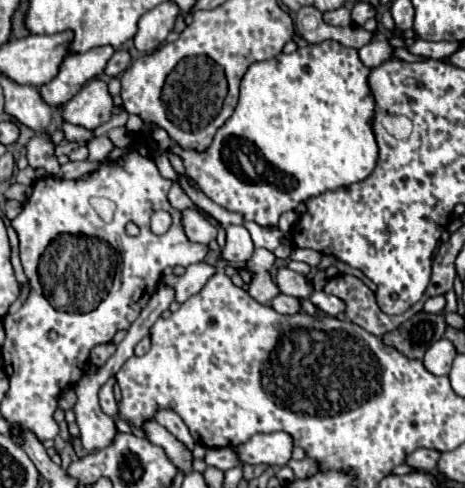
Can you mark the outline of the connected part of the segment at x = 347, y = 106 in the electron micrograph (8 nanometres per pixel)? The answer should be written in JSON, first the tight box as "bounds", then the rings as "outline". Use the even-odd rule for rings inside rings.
{"bounds":[169,40,377,226],"outline":[[[333,40],[315,44],[315,46],[305,46],[305,48],[297,48],[293,54],[277,54],[271,60],[265,62],[255,62],[247,74],[243,76],[241,82],[241,96],[239,102],[235,106],[235,112],[231,114],[231,118],[217,130],[211,146],[203,152],[197,150],[183,150],[177,142],[171,142],[169,152],[181,156],[183,164],[185,164],[185,174],[187,178],[191,178],[201,192],[211,198],[215,204],[227,208],[229,212],[239,212],[245,216],[245,220],[255,220],[261,226],[269,226],[269,224],[277,224],[279,216],[287,210],[295,210],[299,202],[307,202],[313,196],[319,196],[327,190],[339,188],[339,186],[349,186],[357,180],[365,180],[365,176],[369,176],[369,172],[373,172],[375,164],[377,164],[377,142],[373,140],[373,130],[371,130],[371,118],[373,118],[373,94],[369,92],[369,84],[367,84],[367,76],[369,76],[369,68],[365,68],[357,56],[355,48],[345,48]]]}

